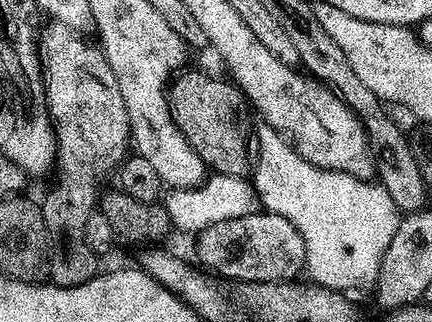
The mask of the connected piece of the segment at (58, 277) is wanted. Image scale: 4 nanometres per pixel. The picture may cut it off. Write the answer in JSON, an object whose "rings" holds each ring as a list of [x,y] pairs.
{"rings":[[[48,22],[44,32],[38,36],[40,66],[44,81],[44,103],[47,115],[52,123],[56,141],[54,173],[56,177],[44,196],[44,205],[38,210],[44,215],[44,227],[53,237],[60,239],[60,249],[50,256],[50,280],[58,288],[78,286],[98,275],[98,256],[92,252],[84,237],[87,220],[97,211],[96,199],[108,179],[113,179],[114,170],[119,169],[130,152],[132,141],[132,123],[126,110],[126,102],[122,102],[122,94],[116,89],[115,83],[103,80],[108,72],[108,59],[95,43],[83,40],[77,29],[70,24]]]}

